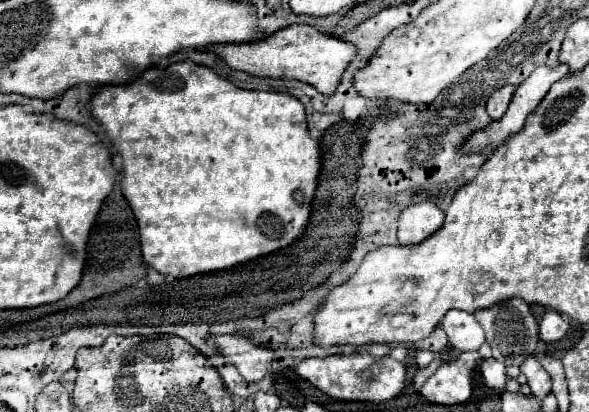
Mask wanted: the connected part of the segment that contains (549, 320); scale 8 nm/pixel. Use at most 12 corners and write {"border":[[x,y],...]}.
{"border":[[556,310],[540,320],[540,340],[556,342],[568,332],[568,322]]}

